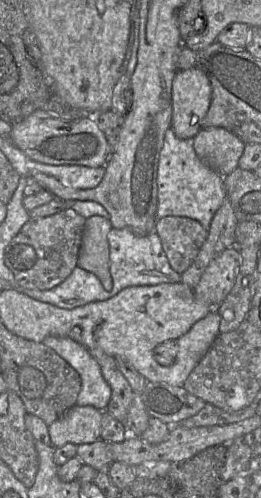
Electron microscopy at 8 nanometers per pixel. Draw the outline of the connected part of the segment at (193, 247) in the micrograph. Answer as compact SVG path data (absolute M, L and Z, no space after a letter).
M181 216L157 219L155 231L171 268L179 274L193 263L208 235L198 221Z

